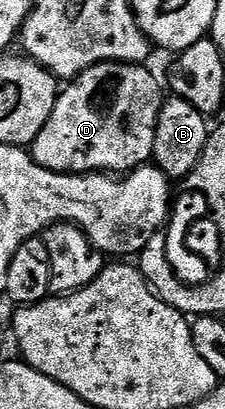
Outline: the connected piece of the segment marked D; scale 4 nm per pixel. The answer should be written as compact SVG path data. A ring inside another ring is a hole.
M101 61L63 86L54 111L30 146L32 158L55 173L127 175L152 161L154 131L166 100L162 81L143 64Z

